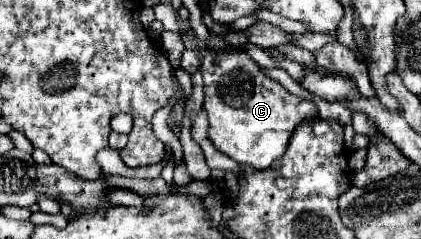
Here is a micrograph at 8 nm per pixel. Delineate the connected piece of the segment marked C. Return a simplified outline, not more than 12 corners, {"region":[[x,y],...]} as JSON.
{"region":[[204,49],[208,139],[268,169],[310,101],[246,53]]}

